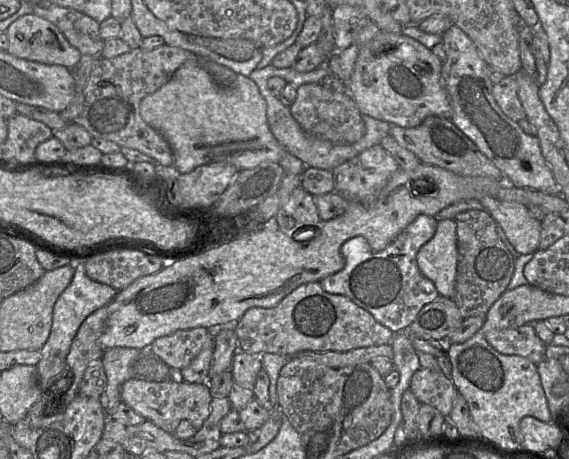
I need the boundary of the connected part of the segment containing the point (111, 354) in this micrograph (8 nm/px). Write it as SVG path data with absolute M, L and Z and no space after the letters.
M115 347L105 350L102 358L106 373L106 388L100 398L108 418L108 411L121 403L120 391L123 383L134 378L133 363L140 355L135 348Z

